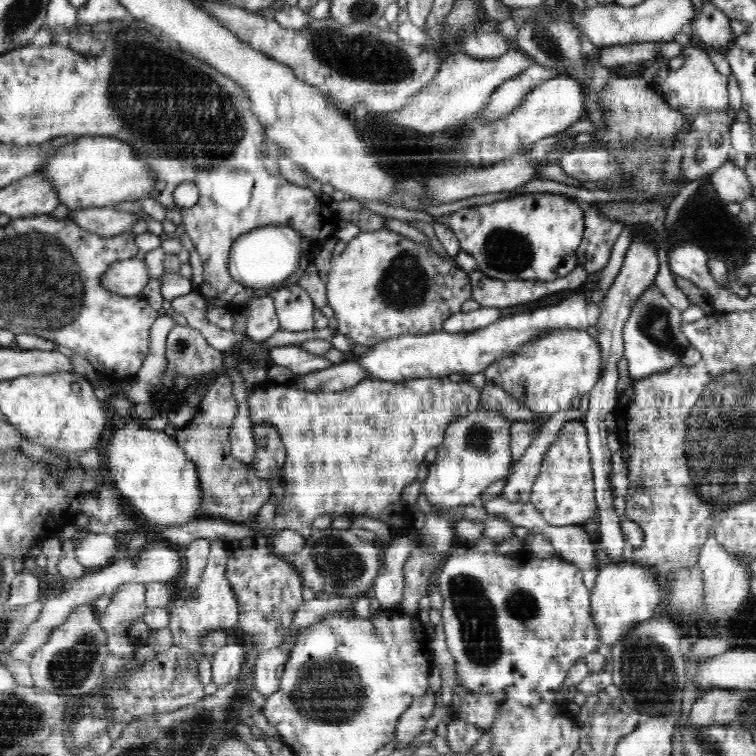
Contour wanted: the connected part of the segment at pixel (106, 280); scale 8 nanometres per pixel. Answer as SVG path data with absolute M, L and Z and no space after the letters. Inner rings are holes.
M130 258L111 264L104 272L99 284L112 294L124 297L141 296L150 280L145 260Z

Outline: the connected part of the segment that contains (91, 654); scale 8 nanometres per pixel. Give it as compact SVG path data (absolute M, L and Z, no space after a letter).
M79 604L68 615L68 618L52 630L46 640L29 661L29 669L34 685L38 688L50 689L62 693L68 699L70 696L82 697L98 686L103 664L108 650L105 650L107 635L100 627L99 617L94 613L92 604Z

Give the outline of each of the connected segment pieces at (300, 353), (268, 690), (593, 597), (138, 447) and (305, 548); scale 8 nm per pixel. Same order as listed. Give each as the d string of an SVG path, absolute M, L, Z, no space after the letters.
M298 345L273 347L269 349L268 354L267 363L286 366L286 368L292 370L295 376L310 374L310 372L316 372L316 370L326 370L326 368L332 366L332 363L326 357L310 354Z
M280 648L264 649L259 652L252 669L255 676L254 688L260 694L267 697L279 689L288 658L289 651Z
M630 562L618 566L606 564L600 566L596 583L589 595L589 612L598 640L614 647L621 637L628 635L641 623L661 616L660 587L644 567Z
M124 424L112 434L108 448L108 474L114 480L114 487L128 499L128 503L144 516L149 528L171 528L187 524L202 517L203 493L198 481L198 469L188 460L182 447L170 435L156 430L146 430L132 424Z
M312 529L303 538L300 540L300 548L284 552L282 558L297 571L302 586L312 589L312 592L324 592L328 597L341 595L356 598L372 588L383 568L383 547L377 541L359 539L350 529Z

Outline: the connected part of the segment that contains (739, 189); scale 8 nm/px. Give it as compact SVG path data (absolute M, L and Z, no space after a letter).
M729 160L721 168L715 170L710 177L712 188L716 190L718 198L725 203L741 203L752 195L753 186L750 184L745 170L738 168Z

